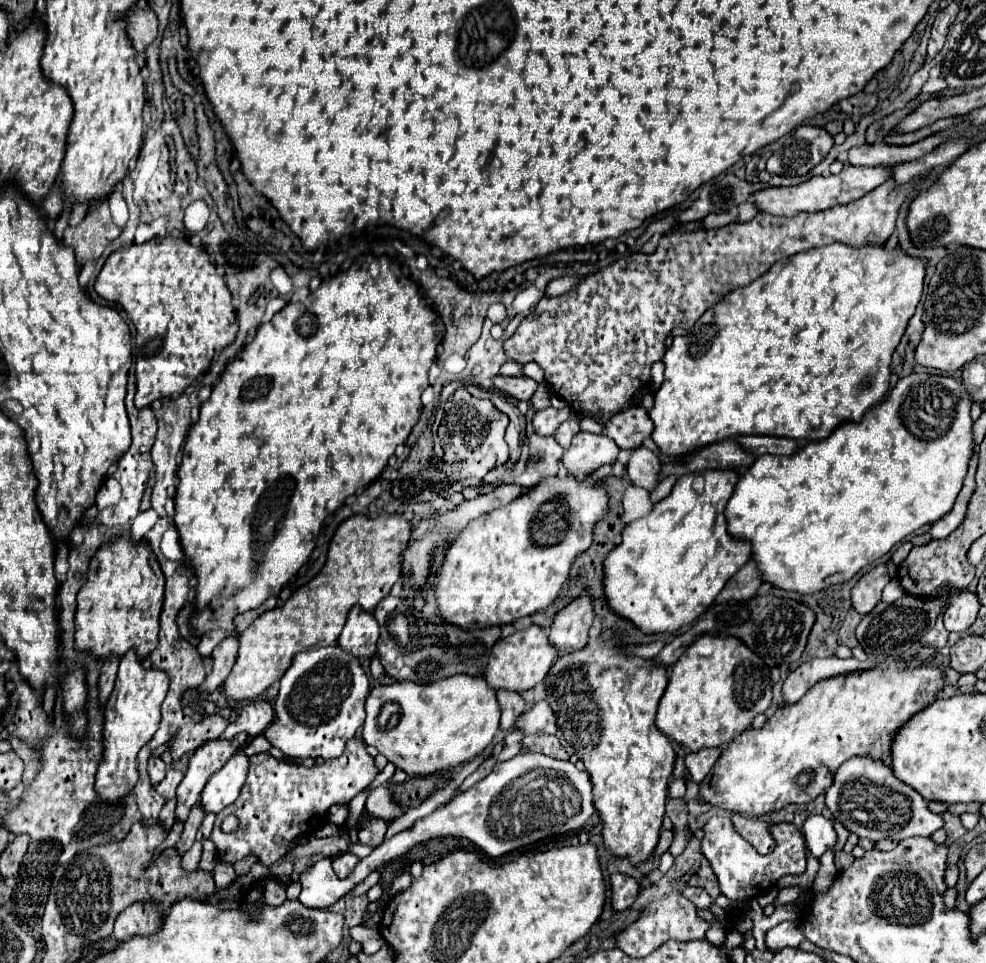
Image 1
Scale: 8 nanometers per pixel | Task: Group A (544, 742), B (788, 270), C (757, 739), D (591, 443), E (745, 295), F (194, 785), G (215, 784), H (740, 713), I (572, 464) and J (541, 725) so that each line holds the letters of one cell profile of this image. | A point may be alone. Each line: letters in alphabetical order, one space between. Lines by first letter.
A
B E
C
D I
F
G
H
J

